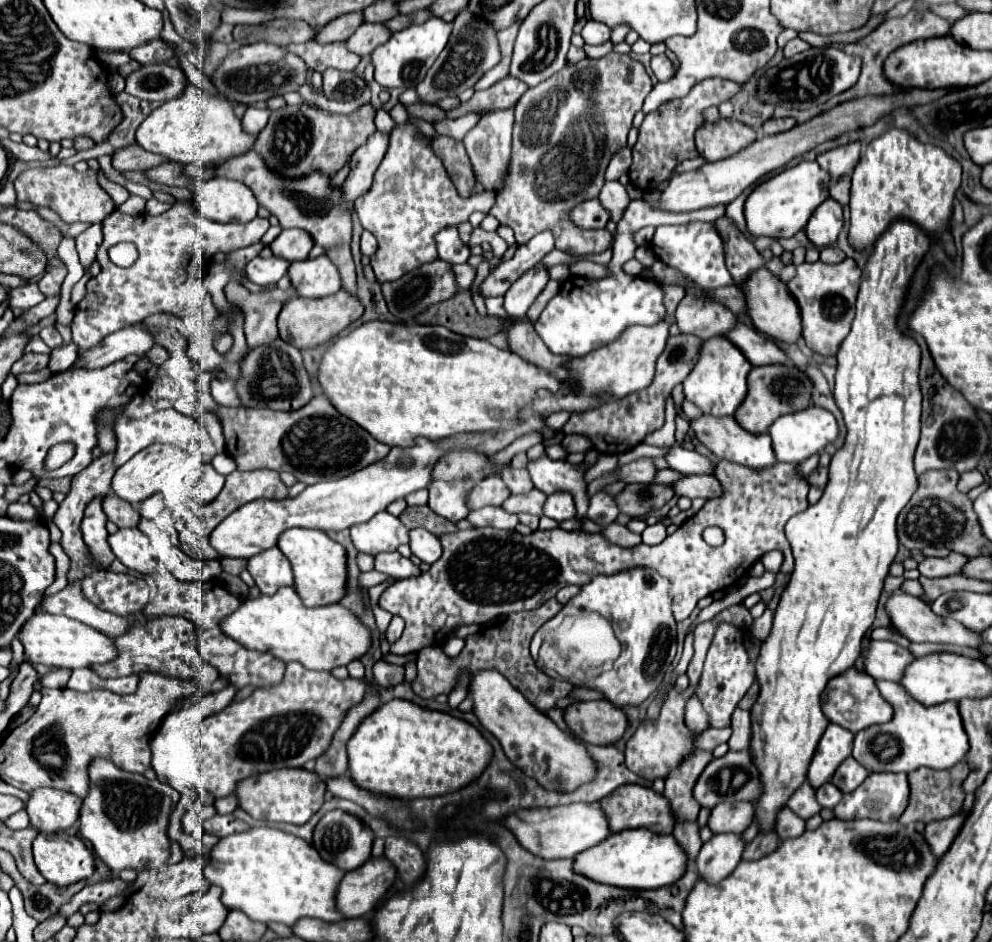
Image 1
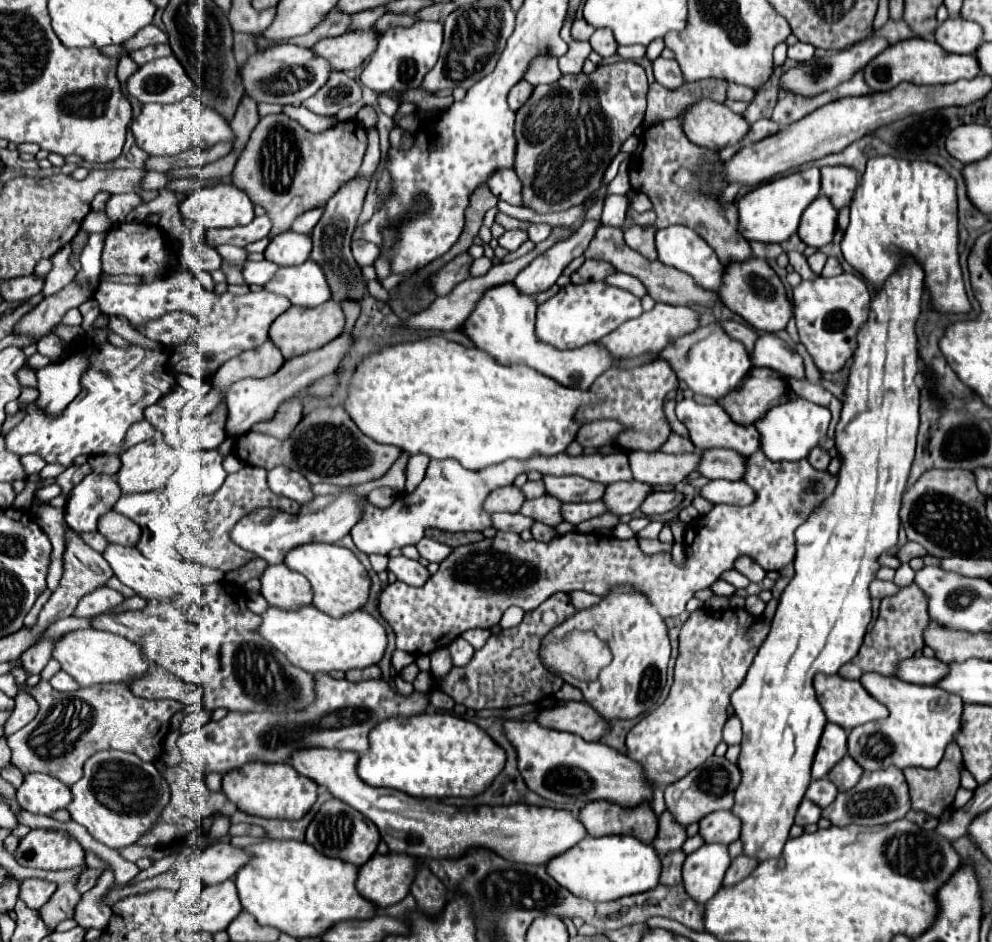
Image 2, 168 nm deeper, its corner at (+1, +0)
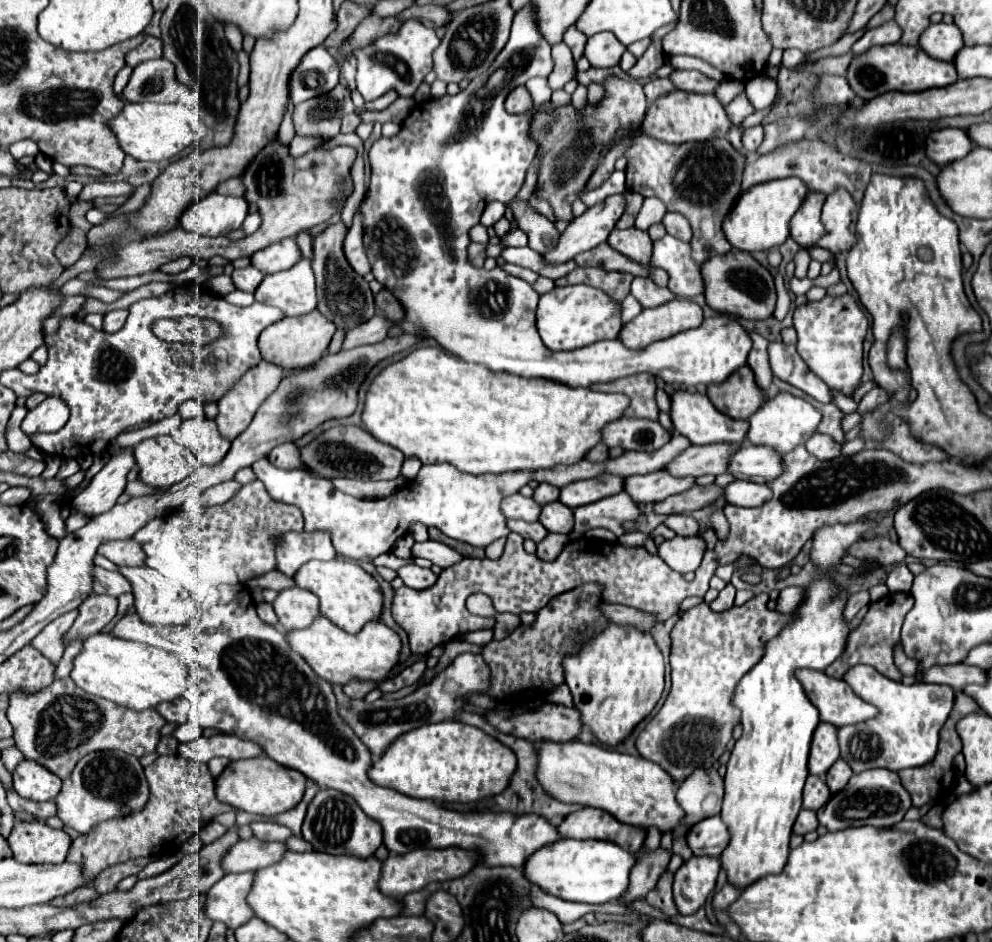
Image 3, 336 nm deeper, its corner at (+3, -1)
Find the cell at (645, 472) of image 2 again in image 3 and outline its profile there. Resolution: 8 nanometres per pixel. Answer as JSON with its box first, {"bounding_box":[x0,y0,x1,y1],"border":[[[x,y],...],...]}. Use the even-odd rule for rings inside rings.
{"bounding_box":[667,444,741,476],"border":[[[711,444],[711,446],[691,446],[681,456],[667,466],[673,476],[719,476],[729,468],[729,456],[737,452],[741,444]]]}

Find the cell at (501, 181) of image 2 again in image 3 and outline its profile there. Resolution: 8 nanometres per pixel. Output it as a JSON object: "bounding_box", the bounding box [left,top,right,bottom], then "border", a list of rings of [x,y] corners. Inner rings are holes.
{"bounding_box":[509,200,561,254],"border":[[[513,200],[513,202],[509,202],[509,206],[513,208],[513,216],[519,222],[519,228],[529,236],[531,250],[545,254],[545,252],[549,252],[549,248],[553,248],[553,244],[557,244],[557,236],[561,236],[561,234],[553,222],[549,222],[545,216],[531,210],[527,202]]]}

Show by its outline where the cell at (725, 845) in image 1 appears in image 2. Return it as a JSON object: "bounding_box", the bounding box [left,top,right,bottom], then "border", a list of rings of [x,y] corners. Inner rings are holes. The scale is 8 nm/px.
{"bounding_box":[683,843,731,903],"border":[[[705,843],[695,853],[687,855],[683,863],[683,883],[687,893],[697,899],[697,903],[709,901],[723,885],[723,877],[731,857],[727,845]]]}

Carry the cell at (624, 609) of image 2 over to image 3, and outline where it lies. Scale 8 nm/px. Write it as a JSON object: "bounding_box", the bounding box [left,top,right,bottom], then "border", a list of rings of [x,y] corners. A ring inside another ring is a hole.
{"bounding_box":[563,624,665,746],"border":[[[611,624],[603,634],[587,642],[577,656],[565,658],[563,668],[565,668],[565,684],[573,694],[573,702],[581,714],[583,726],[591,730],[597,742],[607,746],[621,744],[633,732],[633,728],[655,708],[655,704],[663,694],[663,668],[665,668],[663,654],[655,646],[651,634],[643,634],[631,626]]]}

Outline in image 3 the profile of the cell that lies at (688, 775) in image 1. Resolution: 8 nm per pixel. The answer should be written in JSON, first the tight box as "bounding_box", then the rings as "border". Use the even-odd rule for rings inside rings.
{"bounding_box":[619,848,671,904],"border":[[[657,848],[655,852],[639,852],[637,854],[637,864],[633,866],[633,872],[629,876],[629,892],[621,896],[619,904],[631,904],[635,900],[641,900],[647,896],[649,890],[655,888],[659,876],[665,872],[669,864],[671,852],[665,852]]]}

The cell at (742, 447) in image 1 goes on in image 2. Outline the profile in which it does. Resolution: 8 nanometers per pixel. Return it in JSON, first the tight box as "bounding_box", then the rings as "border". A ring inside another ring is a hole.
{"bounding_box":[677,399,761,457],"border":[[[683,399],[683,401],[677,403],[677,417],[689,429],[691,441],[701,451],[703,449],[711,449],[711,447],[725,447],[725,449],[737,451],[743,457],[751,457],[755,451],[761,449],[759,431],[753,425],[751,427],[743,427],[743,425],[737,425],[735,421],[731,421],[727,411],[723,411],[723,407],[719,403],[697,405],[693,399]]]}

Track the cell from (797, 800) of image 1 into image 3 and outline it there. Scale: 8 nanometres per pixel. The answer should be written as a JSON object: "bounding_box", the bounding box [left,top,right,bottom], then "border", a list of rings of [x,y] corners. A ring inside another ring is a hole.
{"bounding_box":[793,810,819,836],"border":[[[801,810],[797,816],[797,822],[793,826],[793,832],[805,836],[807,832],[813,832],[817,826],[819,826],[819,822],[817,822],[815,812],[813,810]]]}

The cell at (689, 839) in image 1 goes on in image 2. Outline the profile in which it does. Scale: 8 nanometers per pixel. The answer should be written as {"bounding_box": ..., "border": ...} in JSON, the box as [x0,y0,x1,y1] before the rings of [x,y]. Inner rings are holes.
{"bounding_box":[661,849,685,885],"border":[[[683,849],[679,851],[671,851],[663,857],[663,875],[661,875],[661,881],[663,885],[677,885],[681,883],[681,867],[683,867],[683,861],[685,861],[685,853]]]}

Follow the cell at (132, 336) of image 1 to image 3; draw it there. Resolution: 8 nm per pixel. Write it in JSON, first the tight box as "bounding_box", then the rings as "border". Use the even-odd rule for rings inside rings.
{"bounding_box":[21,398,69,434],"border":[[[47,398],[37,408],[29,410],[25,420],[21,422],[21,430],[25,434],[39,434],[39,432],[57,432],[69,420],[69,408],[63,400]]]}

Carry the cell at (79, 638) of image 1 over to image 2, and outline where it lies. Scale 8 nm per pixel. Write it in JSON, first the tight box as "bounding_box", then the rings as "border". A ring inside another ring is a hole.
{"bounding_box":[53,627,149,687],"border":[[[93,627],[69,631],[63,637],[59,637],[53,643],[53,655],[55,661],[61,663],[63,671],[67,671],[81,687],[91,687],[97,683],[129,683],[133,677],[139,677],[147,671],[149,663],[145,661],[143,653],[135,643],[127,641],[125,637],[119,637],[115,633],[97,631]]]}

